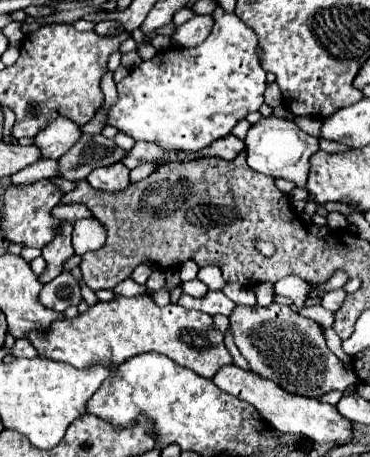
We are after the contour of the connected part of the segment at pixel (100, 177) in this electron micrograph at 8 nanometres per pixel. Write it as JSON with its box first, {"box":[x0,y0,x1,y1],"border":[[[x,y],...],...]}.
{"box":[87,163,129,191],"border":[[[113,163],[107,167],[93,169],[87,177],[87,183],[101,191],[123,191],[129,185],[129,169],[123,163]]]}

